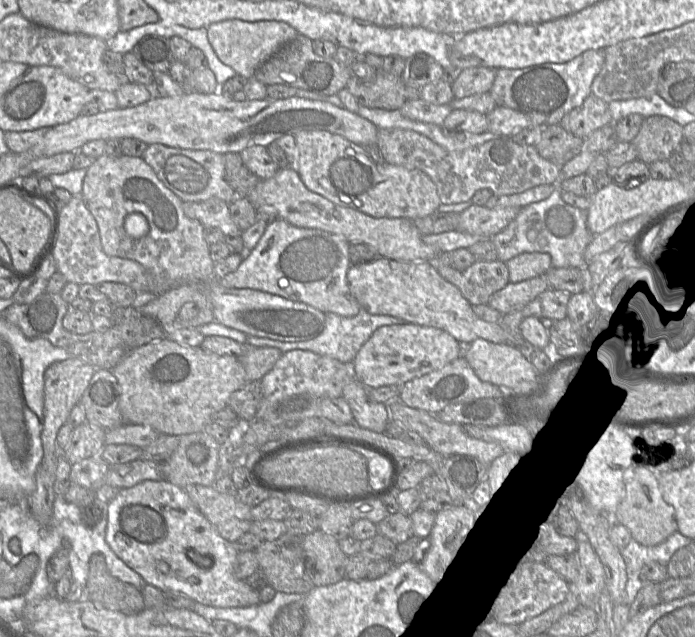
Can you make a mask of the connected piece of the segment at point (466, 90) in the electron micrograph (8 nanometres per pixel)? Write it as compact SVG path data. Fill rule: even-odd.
M475 66L464 68L452 84L454 98L481 94L490 91L497 69L486 66Z

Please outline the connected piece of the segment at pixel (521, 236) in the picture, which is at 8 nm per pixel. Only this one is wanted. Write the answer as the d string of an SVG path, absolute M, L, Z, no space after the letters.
M555 182L553 185L554 190L548 198L522 207L514 220L502 231L490 237L496 248L498 260L506 263L509 259L524 252L542 252L550 254L552 267L585 267L584 252L594 236L587 227L586 211L566 203L561 198L560 183Z

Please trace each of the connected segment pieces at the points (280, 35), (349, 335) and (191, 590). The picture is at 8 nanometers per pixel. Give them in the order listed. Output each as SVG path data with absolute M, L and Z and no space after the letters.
M230 19L212 23L207 27L208 41L219 60L246 79L252 78L268 58L298 34L298 31L286 22L273 20L247 22Z
M361 308L359 313L353 317L342 317L335 313L327 313L325 325L322 332L315 338L301 342L281 342L268 338L259 338L247 336L246 344L250 348L272 347L279 349L282 353L290 350L311 351L322 356L329 356L338 361L351 365L362 345L371 337L376 329L385 325L405 324L406 321L388 315L372 315L365 309Z
M164 478L119 490L108 503L105 539L121 560L161 591L179 592L220 608L261 603L259 591L236 577L235 545L218 533L185 489Z

